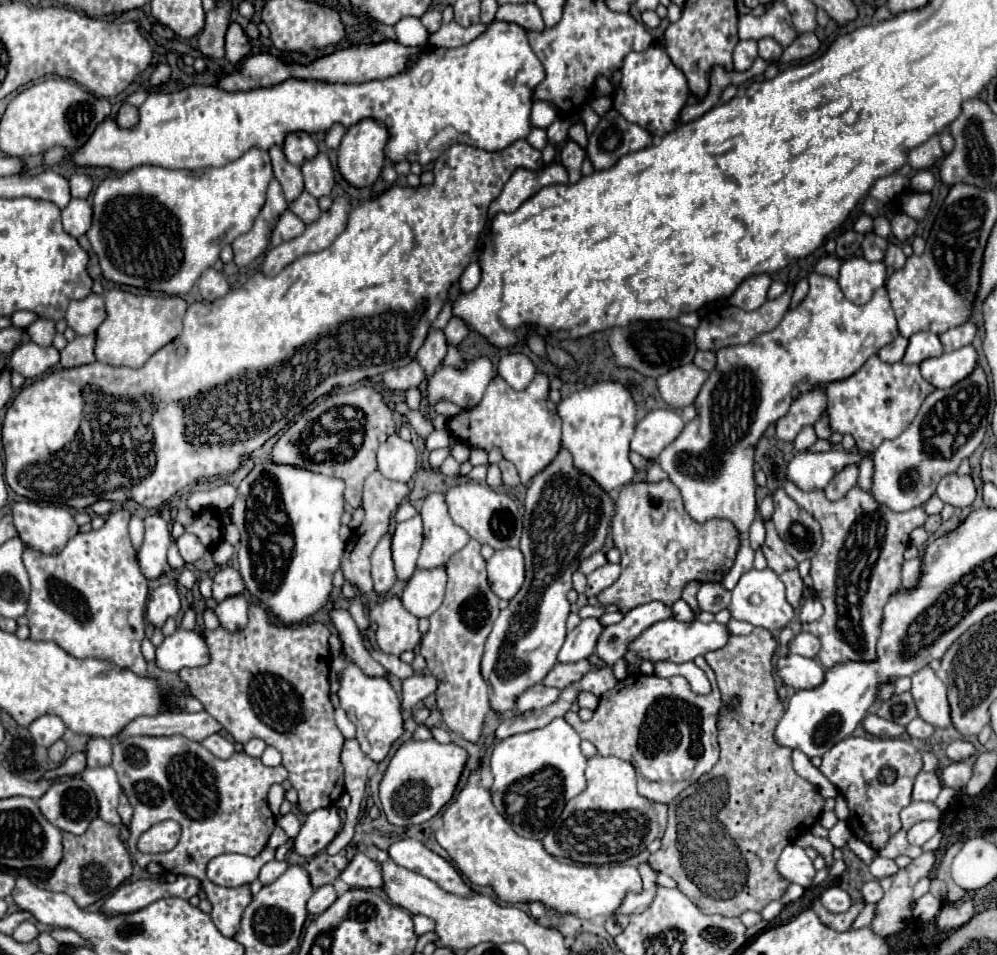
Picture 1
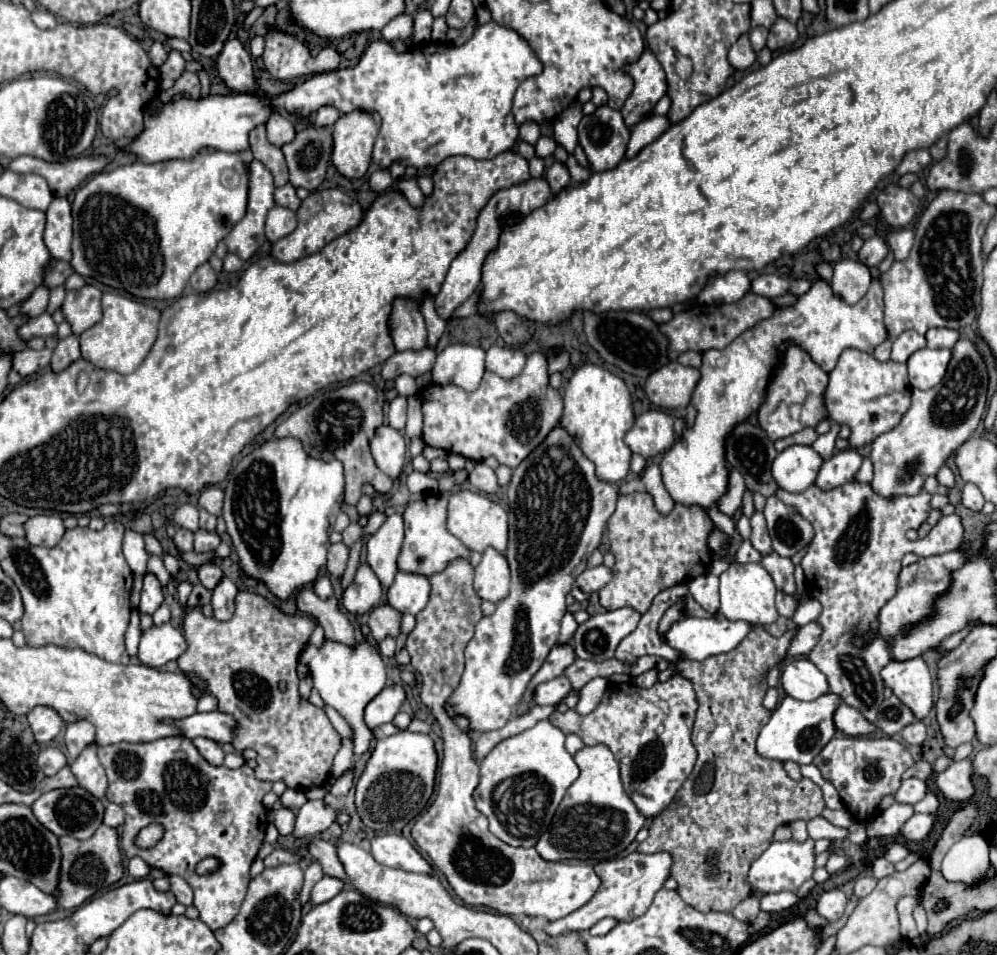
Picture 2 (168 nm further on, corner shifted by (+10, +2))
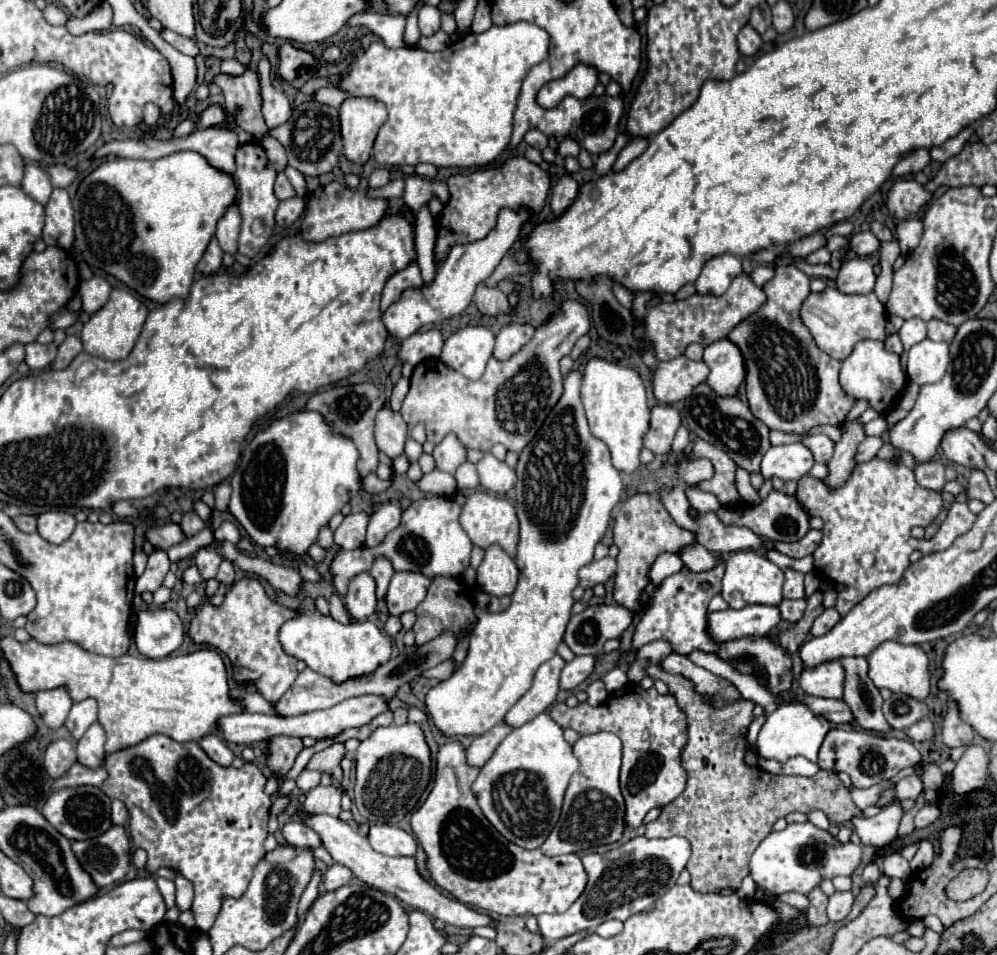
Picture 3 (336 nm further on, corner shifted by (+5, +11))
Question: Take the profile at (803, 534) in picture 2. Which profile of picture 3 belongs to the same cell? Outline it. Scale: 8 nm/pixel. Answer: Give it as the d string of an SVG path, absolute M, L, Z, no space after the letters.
M771 491L767 495L767 499L763 499L759 505L745 505L739 503L735 507L721 507L717 511L717 517L725 523L725 525L741 525L751 529L753 533L757 533L759 537L767 539L767 541L785 541L785 543L795 543L799 539L805 537L805 533L809 531L809 517L805 515L805 511L799 507L799 503L795 501L795 497L789 497L781 491Z

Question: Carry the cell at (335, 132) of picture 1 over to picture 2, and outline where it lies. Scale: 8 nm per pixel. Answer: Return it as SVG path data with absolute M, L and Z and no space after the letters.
M324 106L322 110L318 110L318 112L316 112L314 124L316 124L318 128L332 128L332 126L334 126L334 122L338 120L338 116L340 116L340 112L338 112L338 110L334 110L332 106Z

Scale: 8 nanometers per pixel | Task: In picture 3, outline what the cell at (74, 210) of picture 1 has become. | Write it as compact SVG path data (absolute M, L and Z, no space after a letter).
M53 189L49 203L45 205L43 241L47 245L59 245L71 249L73 241L73 207L65 189Z

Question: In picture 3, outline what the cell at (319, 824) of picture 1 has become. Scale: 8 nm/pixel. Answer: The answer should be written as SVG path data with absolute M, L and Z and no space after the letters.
M317 785L305 795L303 809L309 813L327 813L337 817L341 813L341 791L333 785Z

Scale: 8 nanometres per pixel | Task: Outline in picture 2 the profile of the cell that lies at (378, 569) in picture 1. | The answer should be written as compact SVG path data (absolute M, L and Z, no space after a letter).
M362 564L356 572L354 582L344 590L344 606L352 614L370 612L374 606L380 604L382 586L370 564Z

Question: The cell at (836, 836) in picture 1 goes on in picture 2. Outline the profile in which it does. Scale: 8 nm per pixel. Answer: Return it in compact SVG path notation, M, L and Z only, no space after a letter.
M830 846L830 858L828 858L828 862L826 862L826 870L828 870L830 874L834 874L834 872L838 872L838 870L842 870L842 868L846 868L846 858L844 858L842 854L838 854L838 852L834 850L834 846Z

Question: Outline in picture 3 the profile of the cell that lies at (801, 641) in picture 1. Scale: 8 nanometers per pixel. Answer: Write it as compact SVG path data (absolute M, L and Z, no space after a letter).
M825 609L813 623L811 627L811 635L813 637L819 637L819 635L825 635L827 631L831 631L835 627L835 623L839 623L841 615L837 613L837 609Z

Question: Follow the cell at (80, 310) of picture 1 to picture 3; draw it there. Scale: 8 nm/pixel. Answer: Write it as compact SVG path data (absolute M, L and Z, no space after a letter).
M93 277L89 281L83 281L79 287L79 295L83 299L83 311L85 313L95 313L97 309L101 309L111 293L111 285L105 277Z

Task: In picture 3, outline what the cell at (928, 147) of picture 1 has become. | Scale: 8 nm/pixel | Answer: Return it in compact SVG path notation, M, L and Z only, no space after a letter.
M917 149L913 153L909 153L907 157L903 157L895 169L893 169L893 177L903 177L903 175L915 175L919 173L927 163L929 163L929 151L927 149Z

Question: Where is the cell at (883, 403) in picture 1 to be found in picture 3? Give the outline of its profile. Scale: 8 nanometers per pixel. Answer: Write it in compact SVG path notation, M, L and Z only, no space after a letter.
M859 341L853 353L843 361L841 367L841 387L847 395L855 399L867 399L873 409L889 413L901 399L907 387L905 373L901 375L899 355L889 353L883 341Z

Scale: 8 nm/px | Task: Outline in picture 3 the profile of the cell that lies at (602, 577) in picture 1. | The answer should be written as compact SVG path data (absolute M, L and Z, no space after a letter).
M603 557L601 561L591 561L579 571L579 585L583 589L595 587L597 583L605 583L615 573L615 559Z

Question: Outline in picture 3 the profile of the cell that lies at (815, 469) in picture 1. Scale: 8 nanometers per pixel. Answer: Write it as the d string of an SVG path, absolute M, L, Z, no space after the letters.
M801 443L771 447L761 459L763 479L779 477L783 481L799 481L813 467L813 455Z

